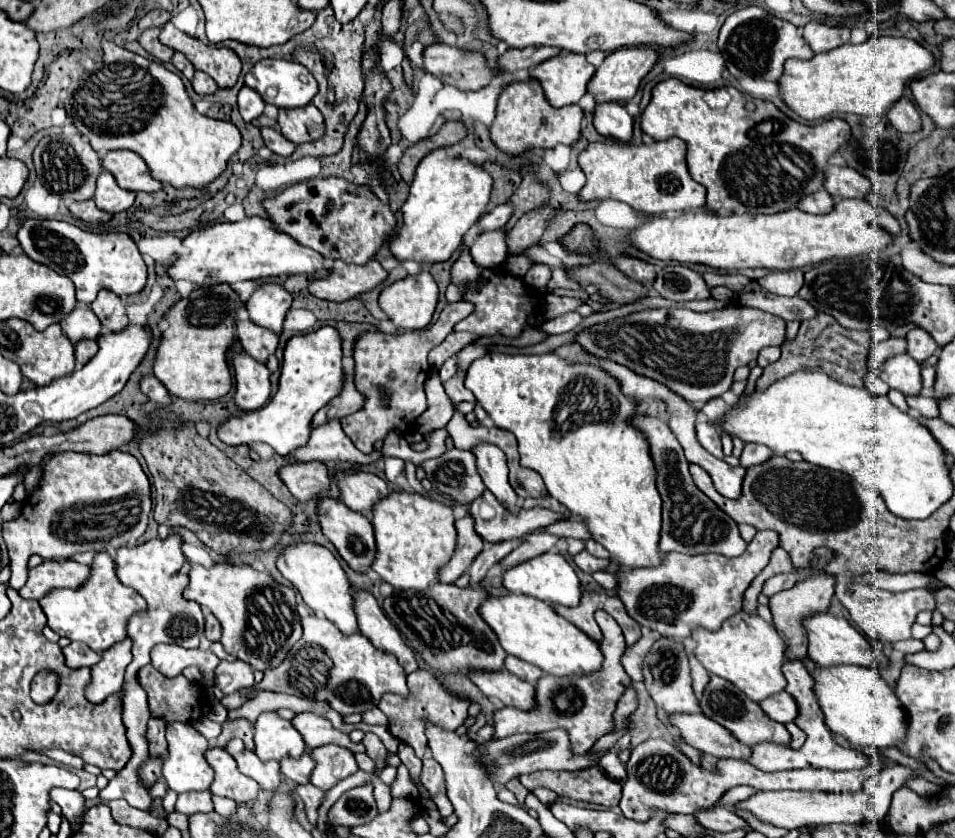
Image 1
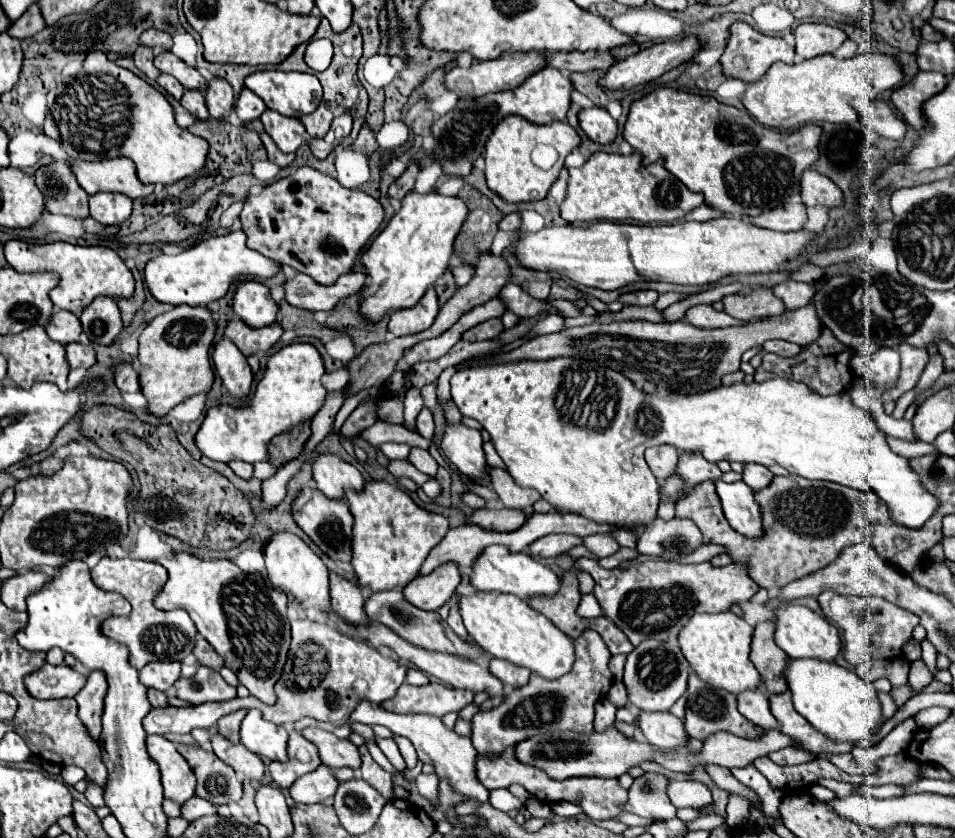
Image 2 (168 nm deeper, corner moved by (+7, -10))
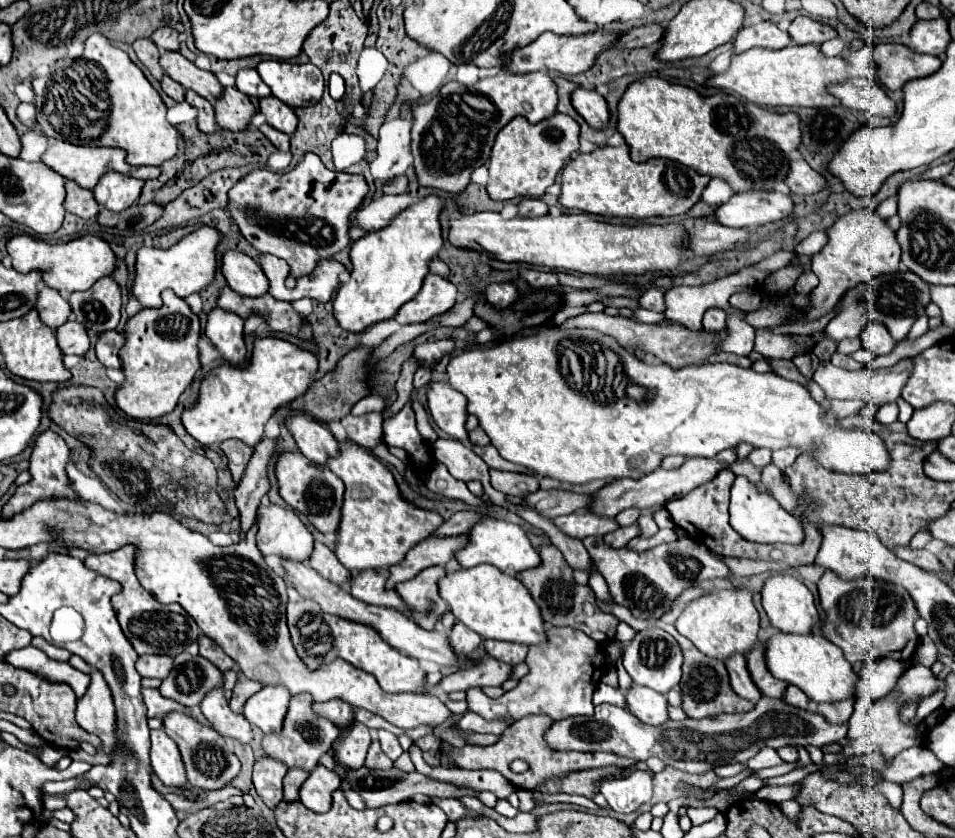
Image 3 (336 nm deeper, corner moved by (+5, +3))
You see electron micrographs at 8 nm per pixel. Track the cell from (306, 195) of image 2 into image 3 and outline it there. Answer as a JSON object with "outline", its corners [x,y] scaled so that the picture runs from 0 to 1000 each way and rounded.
{"outline":[[[320,183],[302,206],[262,204],[239,230],[237,249],[262,292],[272,302],[302,311],[306,326],[299,333],[299,342],[308,342],[310,331],[323,328],[335,309],[346,309],[366,292],[364,264],[379,245],[383,230],[385,221],[379,209],[346,204],[329,183]]]}

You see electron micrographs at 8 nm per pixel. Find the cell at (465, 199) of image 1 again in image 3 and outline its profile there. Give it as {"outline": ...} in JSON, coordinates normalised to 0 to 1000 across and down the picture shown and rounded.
{"outline":[[[448,233],[421,252],[406,271],[381,280],[369,292],[366,333],[358,338],[350,352],[350,378],[360,395],[379,397],[383,390],[410,381],[415,371],[427,362],[442,342],[448,314],[463,295],[461,257],[463,240]]]}

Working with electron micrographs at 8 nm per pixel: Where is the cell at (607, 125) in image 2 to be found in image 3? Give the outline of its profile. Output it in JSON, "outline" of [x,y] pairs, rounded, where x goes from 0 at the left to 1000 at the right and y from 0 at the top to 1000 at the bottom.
{"outline":[[[605,104],[599,113],[599,125],[605,132],[605,137],[622,154],[632,154],[637,149],[637,125],[635,118],[622,109],[622,106],[609,106]]]}

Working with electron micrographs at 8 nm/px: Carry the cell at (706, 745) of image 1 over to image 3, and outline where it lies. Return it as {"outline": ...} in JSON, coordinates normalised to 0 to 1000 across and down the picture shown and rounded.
{"outline":[[[662,817],[655,825],[655,841],[662,853],[666,853],[672,863],[679,865],[693,865],[699,860],[699,839],[697,832],[670,817]]]}

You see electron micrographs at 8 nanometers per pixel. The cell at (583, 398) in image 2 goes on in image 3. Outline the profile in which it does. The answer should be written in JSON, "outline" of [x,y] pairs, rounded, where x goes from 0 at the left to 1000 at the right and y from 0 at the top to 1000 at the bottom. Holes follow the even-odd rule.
{"outline":[[[565,390],[559,400],[553,400],[553,402],[536,402],[532,407],[526,407],[521,412],[515,412],[515,414],[509,414],[509,416],[490,416],[482,424],[475,424],[467,438],[469,443],[469,457],[486,469],[486,474],[490,476],[490,493],[492,495],[498,495],[501,498],[501,505],[503,510],[507,512],[507,517],[513,521],[515,531],[524,538],[524,543],[536,553],[542,553],[542,555],[549,555],[553,560],[557,560],[559,564],[568,567],[568,569],[578,569],[578,572],[584,572],[584,574],[593,574],[593,576],[616,576],[616,574],[622,574],[622,572],[651,572],[651,569],[662,569],[662,572],[668,572],[685,560],[691,557],[693,548],[697,543],[704,543],[704,541],[712,541],[712,543],[718,543],[718,545],[748,545],[752,543],[754,538],[758,536],[764,536],[764,533],[771,533],[775,531],[777,526],[790,531],[790,533],[804,533],[804,536],[819,536],[819,533],[838,533],[842,541],[848,541],[852,538],[854,548],[859,550],[861,557],[869,560],[869,562],[880,562],[880,564],[915,564],[915,562],[926,562],[932,553],[932,543],[928,538],[928,531],[926,526],[921,526],[921,521],[917,519],[911,519],[911,517],[905,517],[901,512],[880,512],[875,510],[875,502],[869,502],[865,500],[865,488],[861,483],[857,483],[848,469],[838,459],[838,457],[831,457],[831,455],[825,455],[825,452],[819,452],[817,447],[813,445],[792,445],[790,440],[777,440],[773,436],[764,436],[764,433],[737,433],[737,436],[729,436],[729,438],[712,438],[712,440],[704,440],[699,438],[697,433],[689,433],[689,436],[683,436],[683,433],[676,433],[672,428],[668,428],[666,424],[658,421],[653,414],[649,414],[641,402],[637,400],[628,400],[626,395],[616,395],[616,393],[584,393],[584,390]],[[591,405],[618,405],[618,412],[616,414],[603,414],[607,421],[607,436],[605,440],[599,440],[597,433],[591,433],[586,421],[593,421],[593,416],[588,414],[588,407]],[[658,462],[672,462],[674,464],[674,474],[660,474],[658,471]]]}

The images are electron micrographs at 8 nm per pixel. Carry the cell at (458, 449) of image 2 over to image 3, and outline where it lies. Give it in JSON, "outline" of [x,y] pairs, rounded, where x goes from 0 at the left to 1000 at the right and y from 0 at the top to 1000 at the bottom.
{"outline":[[[450,455],[446,464],[448,474],[448,488],[457,507],[467,514],[471,521],[480,524],[484,531],[492,533],[490,514],[488,514],[488,474],[475,462],[471,462],[469,455]]]}

